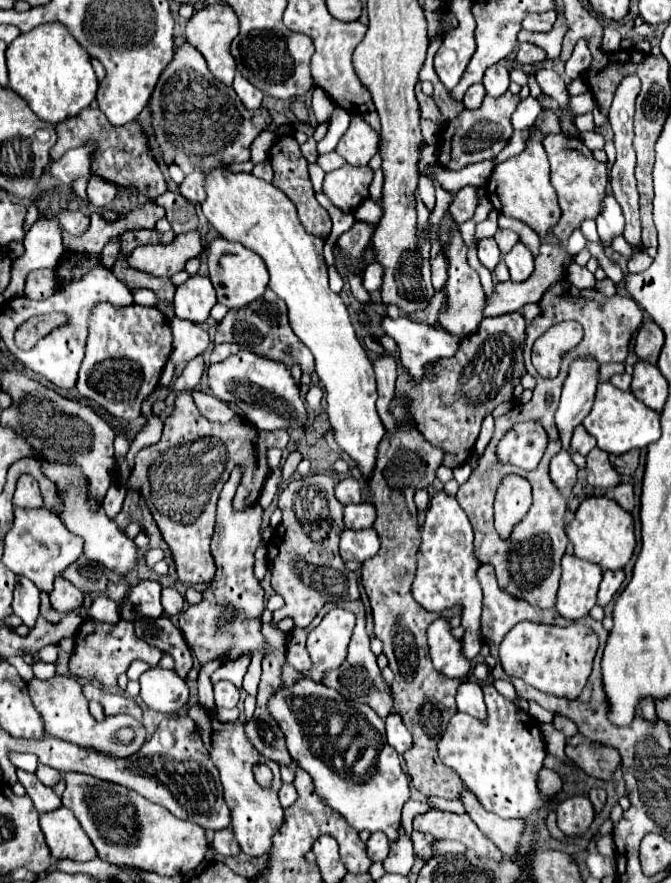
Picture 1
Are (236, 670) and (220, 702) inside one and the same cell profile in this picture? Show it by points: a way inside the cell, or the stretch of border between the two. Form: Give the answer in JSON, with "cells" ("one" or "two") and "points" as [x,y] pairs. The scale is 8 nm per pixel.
{"cells":"two","points":[[213,684],[216,684],[221,680],[228,680],[229,682],[232,682],[240,690]]}

